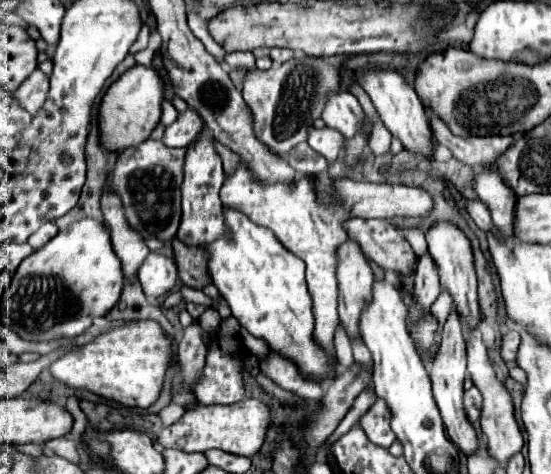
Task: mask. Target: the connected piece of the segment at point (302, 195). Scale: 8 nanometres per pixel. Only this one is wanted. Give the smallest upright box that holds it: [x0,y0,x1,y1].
[220,162,432,352]

